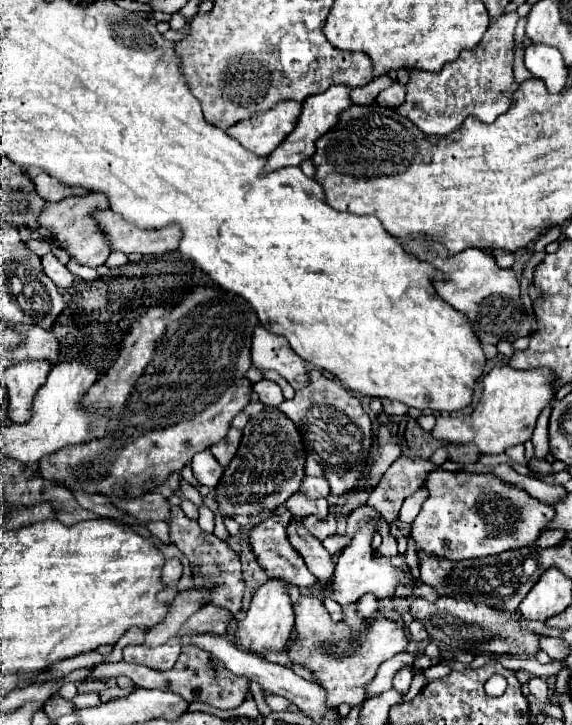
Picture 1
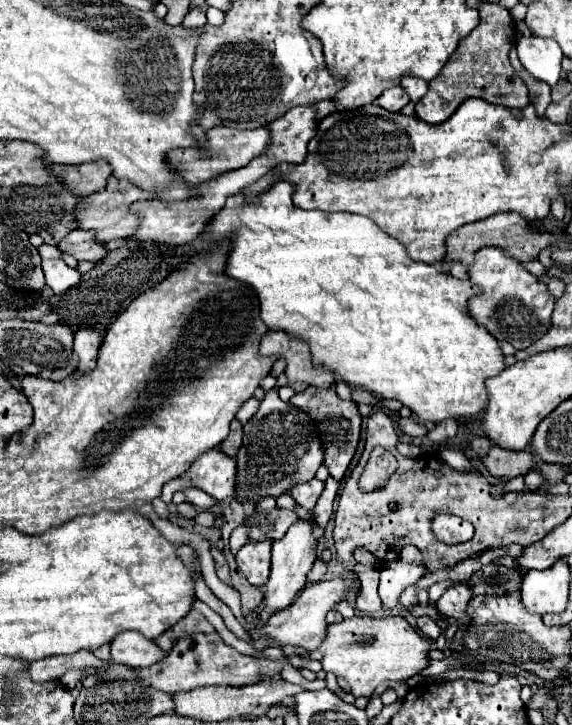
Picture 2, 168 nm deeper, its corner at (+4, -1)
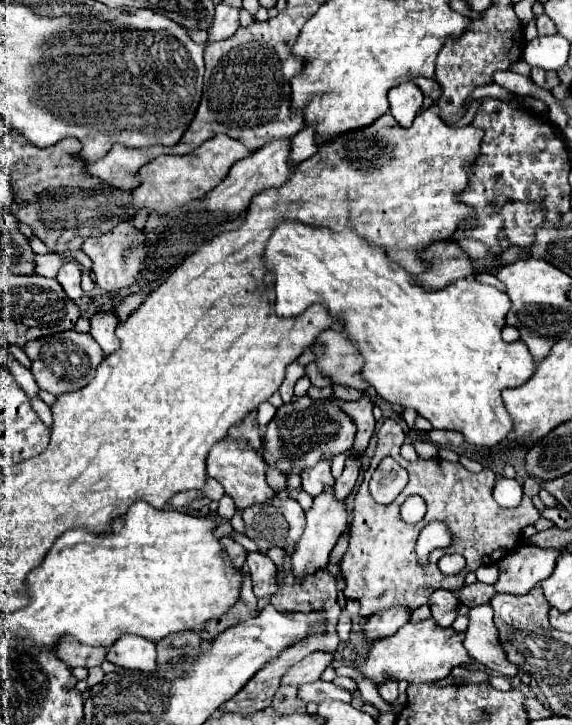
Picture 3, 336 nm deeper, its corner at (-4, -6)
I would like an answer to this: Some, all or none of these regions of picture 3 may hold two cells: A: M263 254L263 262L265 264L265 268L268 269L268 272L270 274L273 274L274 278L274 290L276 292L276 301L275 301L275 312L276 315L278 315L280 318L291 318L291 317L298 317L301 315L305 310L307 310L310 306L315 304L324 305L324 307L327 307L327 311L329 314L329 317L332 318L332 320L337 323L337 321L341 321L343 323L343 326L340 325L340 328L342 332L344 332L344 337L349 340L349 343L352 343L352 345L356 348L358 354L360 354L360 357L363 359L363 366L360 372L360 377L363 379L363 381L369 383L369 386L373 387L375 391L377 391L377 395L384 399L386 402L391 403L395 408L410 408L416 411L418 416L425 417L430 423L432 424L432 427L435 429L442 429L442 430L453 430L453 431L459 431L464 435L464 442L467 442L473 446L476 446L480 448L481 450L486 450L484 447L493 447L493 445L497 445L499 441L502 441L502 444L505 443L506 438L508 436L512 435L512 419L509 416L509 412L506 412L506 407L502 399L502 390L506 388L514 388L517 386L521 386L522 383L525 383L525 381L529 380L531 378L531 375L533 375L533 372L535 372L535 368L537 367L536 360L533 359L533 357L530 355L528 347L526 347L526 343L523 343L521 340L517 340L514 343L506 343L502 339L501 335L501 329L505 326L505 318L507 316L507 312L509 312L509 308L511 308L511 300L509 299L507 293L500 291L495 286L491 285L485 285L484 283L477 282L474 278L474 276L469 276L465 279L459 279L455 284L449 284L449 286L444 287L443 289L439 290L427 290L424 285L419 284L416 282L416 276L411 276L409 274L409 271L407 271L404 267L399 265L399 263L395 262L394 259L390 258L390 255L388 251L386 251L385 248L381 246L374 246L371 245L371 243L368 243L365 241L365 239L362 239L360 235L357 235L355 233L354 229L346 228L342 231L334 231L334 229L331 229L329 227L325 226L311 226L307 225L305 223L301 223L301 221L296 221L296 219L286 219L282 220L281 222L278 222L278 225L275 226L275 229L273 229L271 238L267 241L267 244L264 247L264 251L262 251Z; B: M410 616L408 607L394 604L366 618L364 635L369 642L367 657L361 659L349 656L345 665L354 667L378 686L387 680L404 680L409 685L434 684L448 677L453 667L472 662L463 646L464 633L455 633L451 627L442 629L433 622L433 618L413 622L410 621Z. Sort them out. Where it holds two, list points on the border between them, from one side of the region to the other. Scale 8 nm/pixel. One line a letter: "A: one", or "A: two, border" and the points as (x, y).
A: one
B: two, border (409, 621), (401, 625), (392, 634), (377, 638), (369, 643)

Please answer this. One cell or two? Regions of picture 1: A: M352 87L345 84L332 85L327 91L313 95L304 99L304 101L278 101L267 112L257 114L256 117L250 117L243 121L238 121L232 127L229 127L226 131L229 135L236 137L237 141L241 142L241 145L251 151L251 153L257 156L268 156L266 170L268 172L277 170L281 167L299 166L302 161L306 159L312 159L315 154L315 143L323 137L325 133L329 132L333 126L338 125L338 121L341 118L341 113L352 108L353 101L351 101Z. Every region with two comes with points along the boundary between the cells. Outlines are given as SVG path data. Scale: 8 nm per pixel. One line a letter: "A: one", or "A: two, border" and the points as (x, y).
A: two, border (302, 101), (296, 124), (267, 155)

